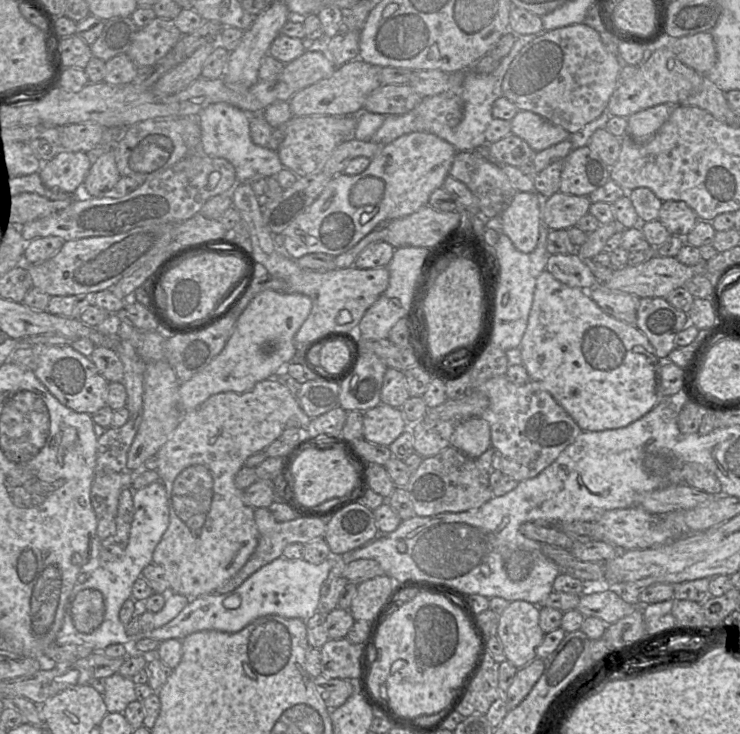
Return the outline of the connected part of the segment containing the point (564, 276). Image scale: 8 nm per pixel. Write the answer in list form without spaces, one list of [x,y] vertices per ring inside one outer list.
[[[577,252],[549,255],[546,270],[570,287],[588,291],[597,284],[597,279]]]

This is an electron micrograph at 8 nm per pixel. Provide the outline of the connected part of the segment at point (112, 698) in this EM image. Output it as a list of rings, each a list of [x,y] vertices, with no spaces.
[[[119,673],[105,678],[104,687],[103,700],[108,713],[123,713],[128,704],[137,700],[136,684],[131,678],[124,677]]]

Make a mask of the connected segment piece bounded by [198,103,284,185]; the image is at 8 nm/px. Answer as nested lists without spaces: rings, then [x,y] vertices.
[[[226,103],[211,104],[198,114],[201,151],[212,158],[223,158],[235,169],[237,183],[249,182],[254,176],[275,177],[284,167],[277,151],[255,145],[250,136],[250,115]]]

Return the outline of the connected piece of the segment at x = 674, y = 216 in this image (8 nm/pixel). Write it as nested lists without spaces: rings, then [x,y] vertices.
[[[683,201],[663,202],[658,220],[671,236],[679,236],[684,239],[699,221],[694,210]]]

